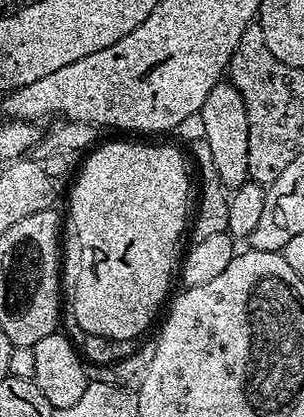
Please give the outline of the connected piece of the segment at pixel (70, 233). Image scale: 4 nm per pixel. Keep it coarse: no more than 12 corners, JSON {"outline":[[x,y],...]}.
{"outline":[[103,141],[71,187],[80,332],[139,339],[189,223],[188,160]]}

